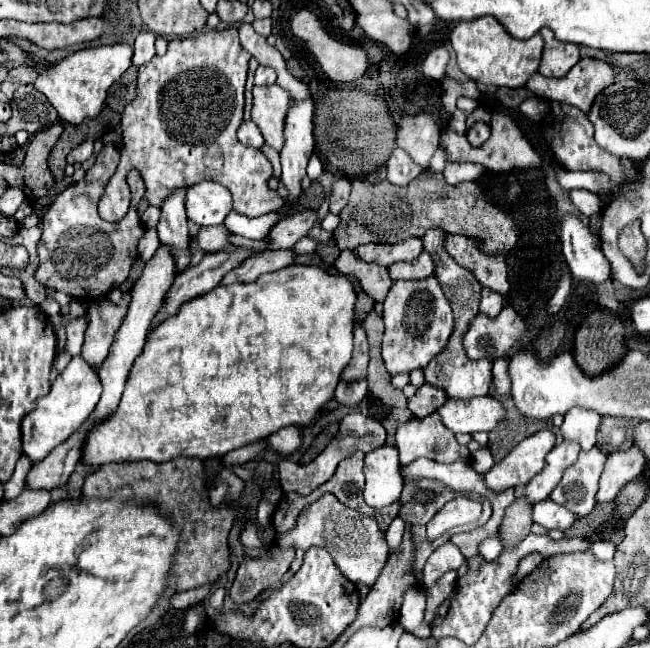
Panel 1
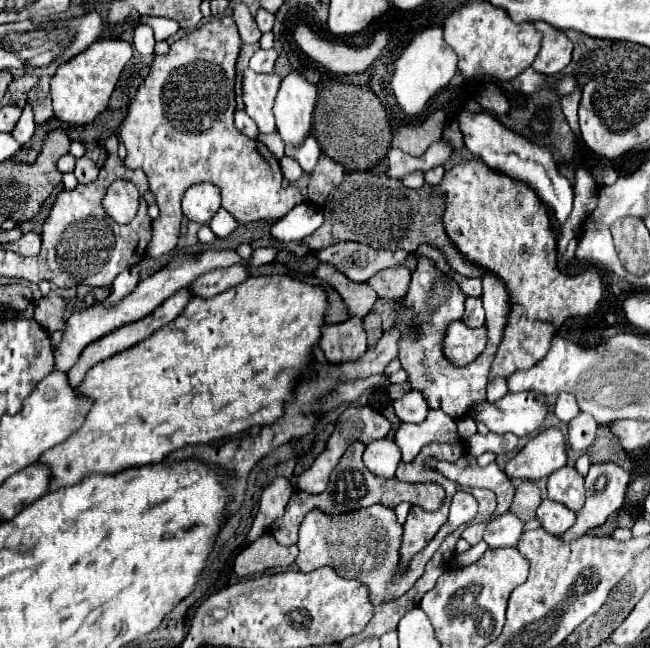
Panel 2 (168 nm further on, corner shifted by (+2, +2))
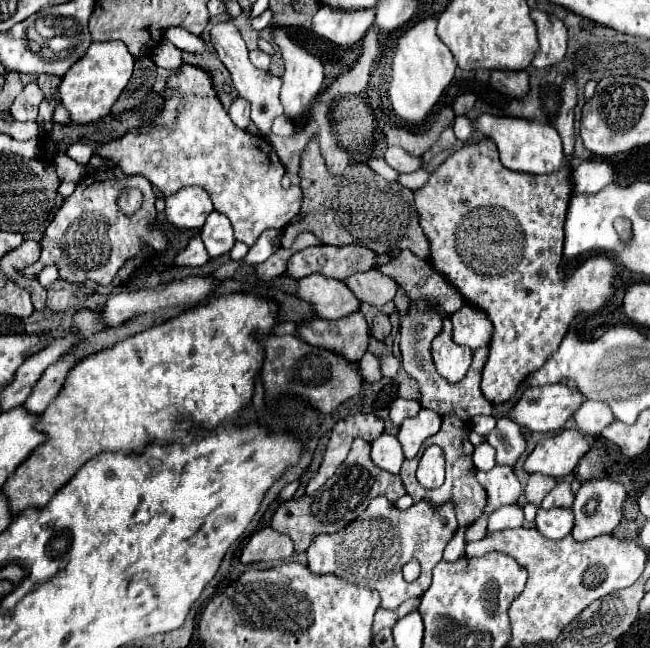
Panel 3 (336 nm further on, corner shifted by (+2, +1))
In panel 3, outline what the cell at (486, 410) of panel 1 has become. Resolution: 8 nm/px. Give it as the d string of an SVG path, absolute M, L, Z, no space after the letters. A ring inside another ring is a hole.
M565 384L527 388L509 410L509 420L529 432L555 432L565 426L583 400L579 390L571 390Z

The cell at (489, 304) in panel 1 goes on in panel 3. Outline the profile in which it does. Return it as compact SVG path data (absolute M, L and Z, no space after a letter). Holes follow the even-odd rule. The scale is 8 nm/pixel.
M465 304L461 310L453 312L451 322L453 322L453 338L457 344L477 350L479 346L491 342L493 324L481 308Z

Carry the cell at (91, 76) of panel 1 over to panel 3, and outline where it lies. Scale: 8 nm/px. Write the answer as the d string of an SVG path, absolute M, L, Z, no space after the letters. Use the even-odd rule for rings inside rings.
M119 40L109 42L93 42L83 58L79 58L69 72L63 76L63 82L59 86L61 102L67 108L71 122L75 124L89 124L109 114L111 106L127 86L131 74L133 74L135 58L127 50L127 46Z

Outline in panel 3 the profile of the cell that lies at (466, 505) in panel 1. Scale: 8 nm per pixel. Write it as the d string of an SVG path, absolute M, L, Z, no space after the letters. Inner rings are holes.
M375 498L375 500L371 500L371 506L363 512L363 516L357 518L355 522L351 522L347 528L343 528L335 534L313 536L313 542L305 552L307 554L307 568L315 574L329 574L331 572L351 584L357 584L363 588L373 588L379 592L383 608L397 608L401 602L405 602L413 596L421 596L429 588L431 570L441 560L443 548L453 538L455 532L457 532L457 520L455 520L455 512L453 512L451 504L445 504L445 506L439 506L433 510L423 500L419 504L413 504L409 510L399 510L387 498ZM409 560L417 560L421 564L421 576L415 582L405 582L403 574L401 574L401 568Z

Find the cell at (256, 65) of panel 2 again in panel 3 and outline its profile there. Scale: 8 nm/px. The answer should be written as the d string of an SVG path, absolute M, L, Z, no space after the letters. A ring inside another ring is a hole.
M253 50L253 52L249 54L249 58L251 58L251 62L253 62L259 70L267 70L267 68L269 68L269 62L271 62L271 56L269 56L269 54L265 54L265 52L261 52L261 50Z

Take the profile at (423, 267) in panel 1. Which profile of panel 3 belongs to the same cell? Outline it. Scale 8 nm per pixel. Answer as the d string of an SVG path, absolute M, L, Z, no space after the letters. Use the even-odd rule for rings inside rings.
M375 268L369 272L349 276L345 284L353 290L353 294L357 294L361 302L367 302L377 308L391 302L397 292L397 282L393 282L393 278L387 278L383 272Z

